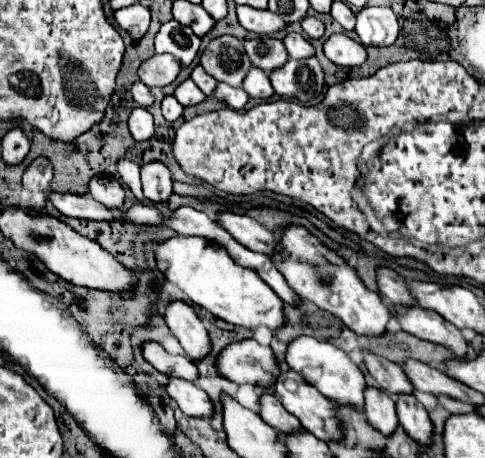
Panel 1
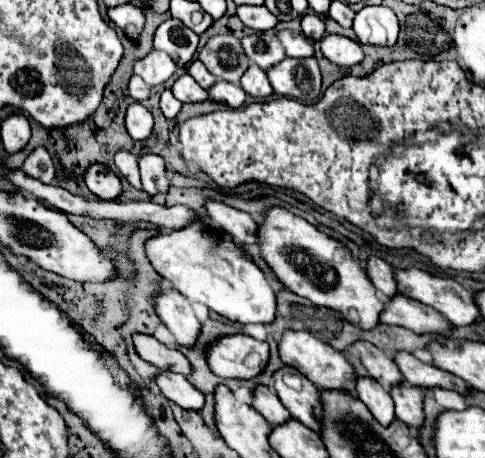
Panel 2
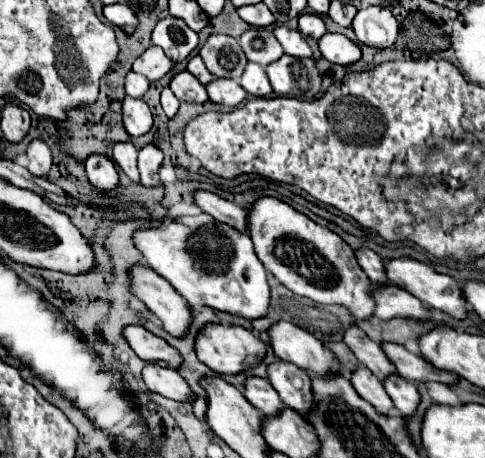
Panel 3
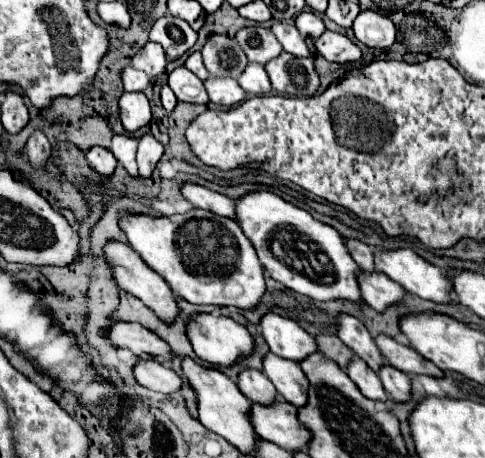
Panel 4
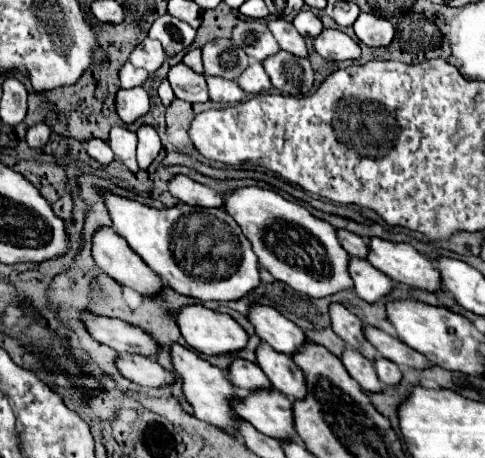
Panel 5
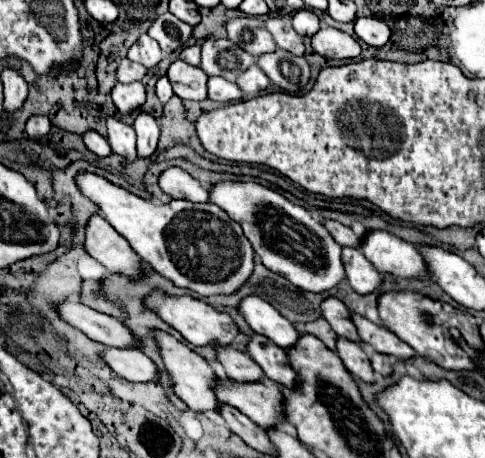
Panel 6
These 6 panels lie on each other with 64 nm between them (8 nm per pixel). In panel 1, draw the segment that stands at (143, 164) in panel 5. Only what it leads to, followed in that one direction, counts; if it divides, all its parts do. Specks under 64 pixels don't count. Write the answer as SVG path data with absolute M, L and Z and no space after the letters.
M150 162L142 166L142 190L152 204L168 202L172 196L172 176L162 162Z

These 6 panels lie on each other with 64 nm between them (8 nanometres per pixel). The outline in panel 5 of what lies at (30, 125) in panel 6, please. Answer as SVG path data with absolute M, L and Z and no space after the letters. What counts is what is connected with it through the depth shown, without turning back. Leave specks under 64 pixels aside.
M38 124L38 126L32 126L28 128L28 134L26 134L26 142L30 148L34 150L42 150L48 142L48 136L50 136L50 128L46 124Z

